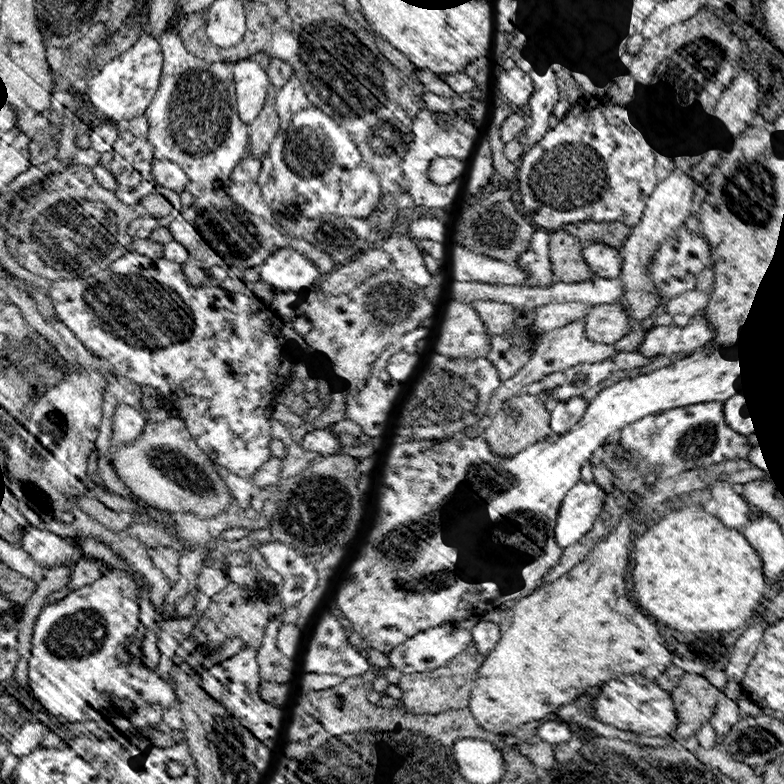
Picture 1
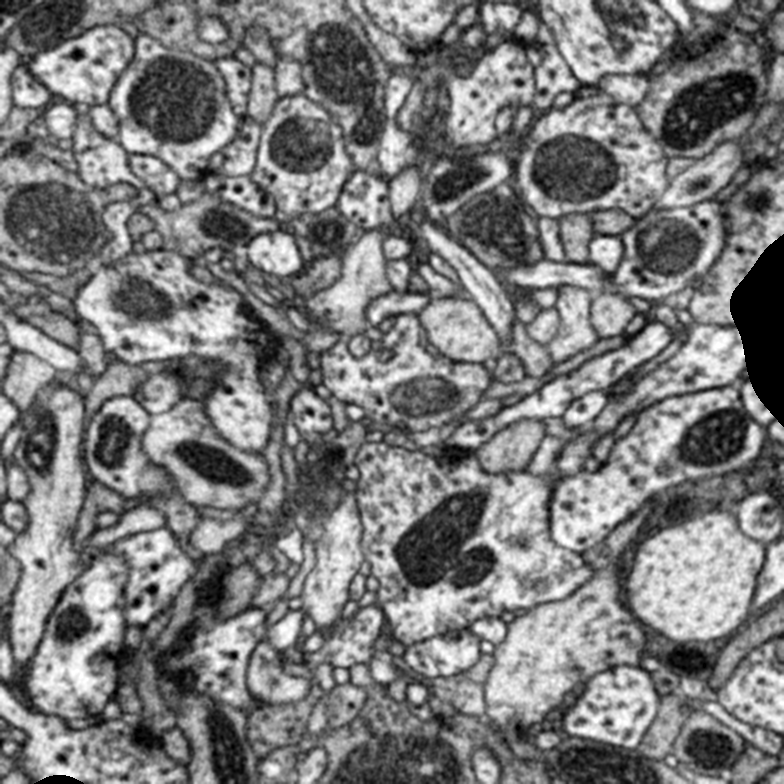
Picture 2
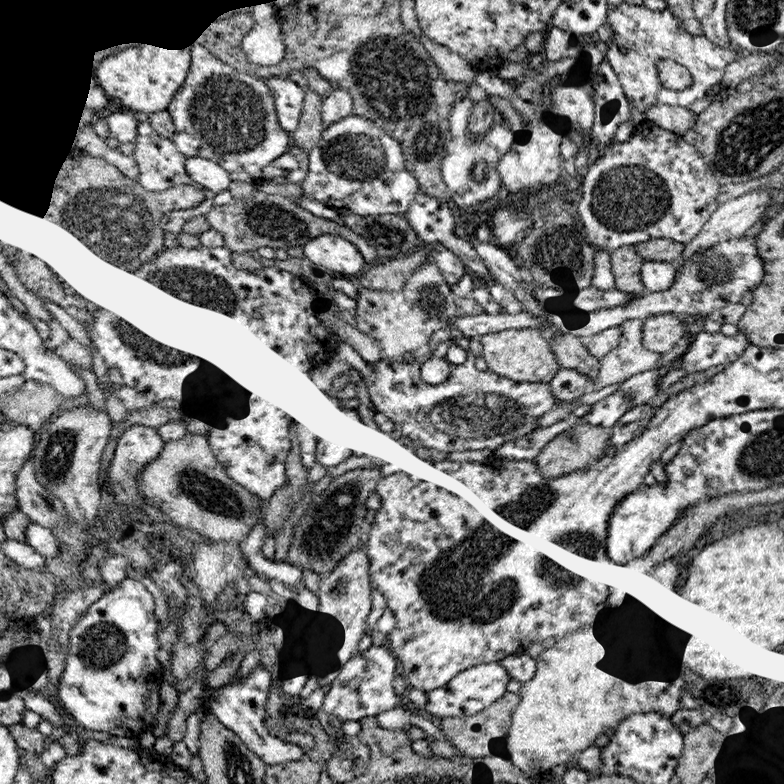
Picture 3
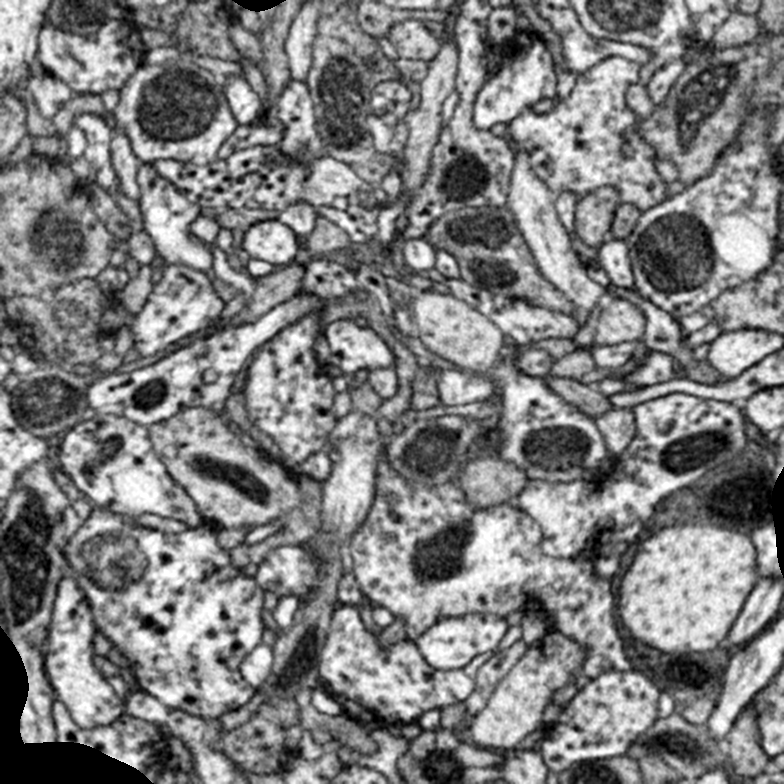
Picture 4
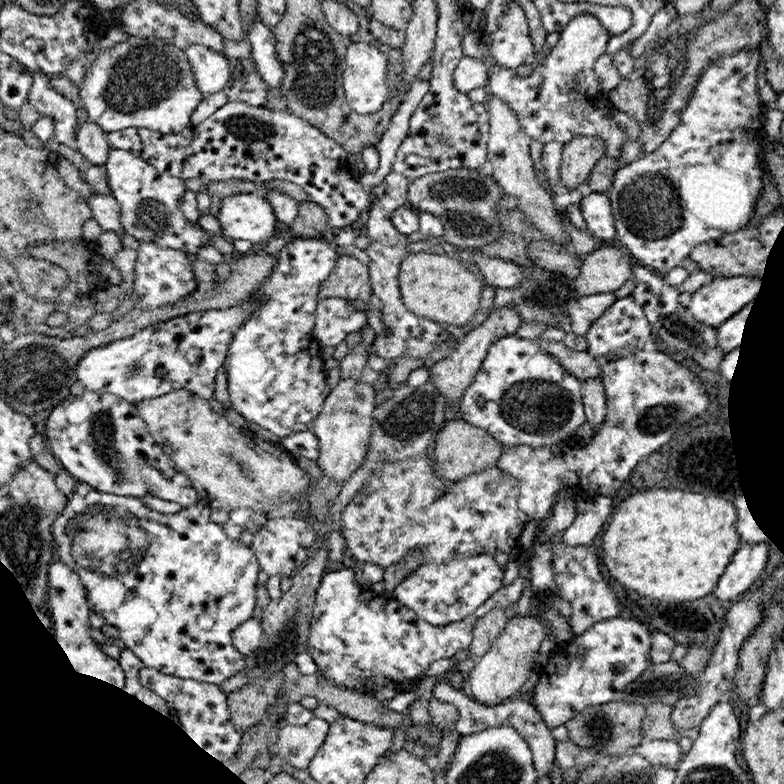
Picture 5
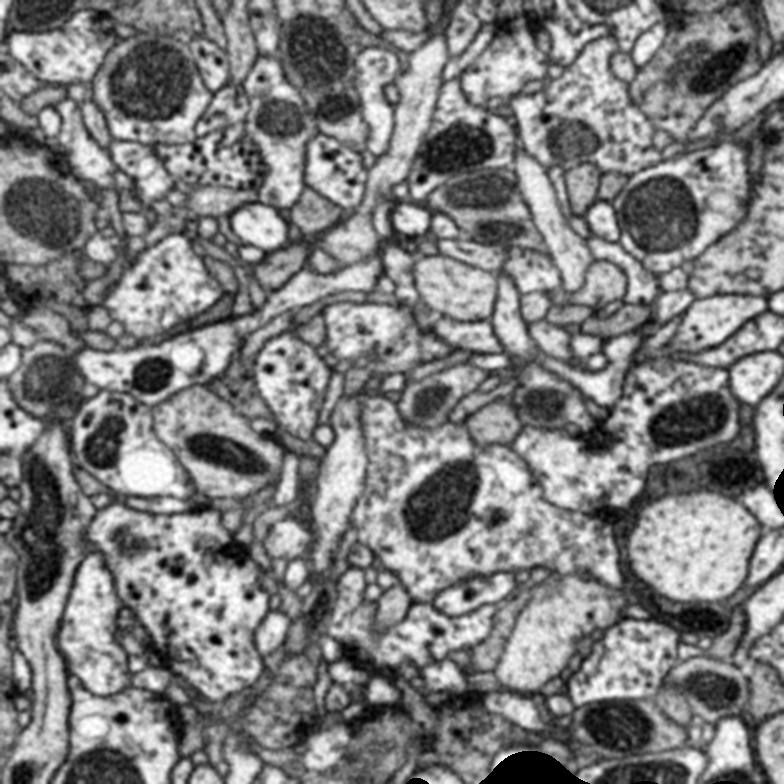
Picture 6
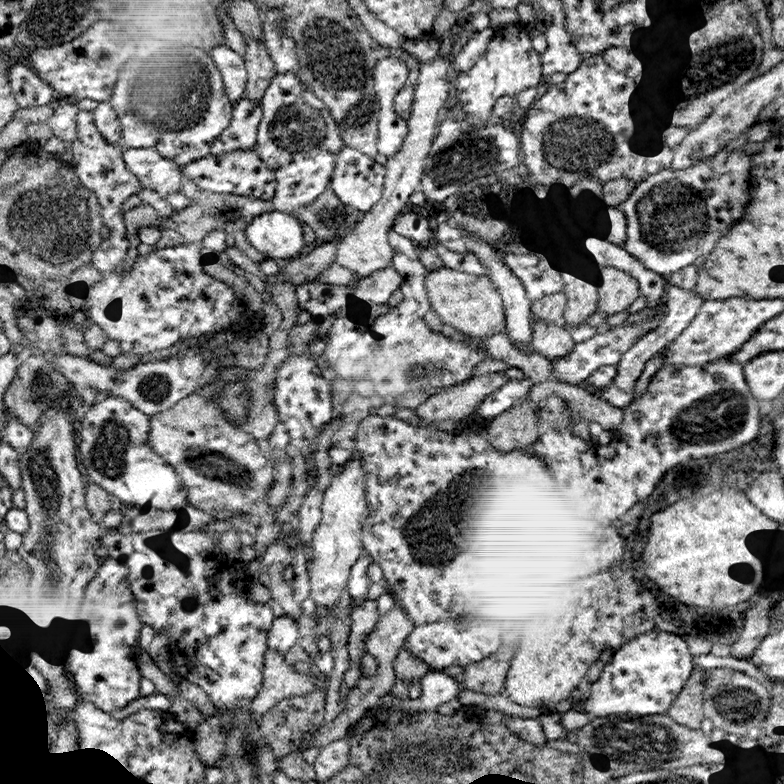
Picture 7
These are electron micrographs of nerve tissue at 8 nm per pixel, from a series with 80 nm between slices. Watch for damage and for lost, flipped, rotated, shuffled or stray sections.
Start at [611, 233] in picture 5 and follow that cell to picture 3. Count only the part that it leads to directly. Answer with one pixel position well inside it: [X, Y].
[658, 277]

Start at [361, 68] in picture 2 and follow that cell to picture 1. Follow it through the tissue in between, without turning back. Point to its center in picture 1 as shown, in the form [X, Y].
[292, 10]

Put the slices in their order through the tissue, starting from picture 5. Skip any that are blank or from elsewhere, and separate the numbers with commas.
5, 4, 6, 7, 2, 3, 1

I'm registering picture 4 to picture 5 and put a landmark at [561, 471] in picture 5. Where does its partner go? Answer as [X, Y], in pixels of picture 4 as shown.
[582, 513]

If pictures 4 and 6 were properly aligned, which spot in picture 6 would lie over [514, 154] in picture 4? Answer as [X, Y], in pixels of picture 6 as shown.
[511, 126]

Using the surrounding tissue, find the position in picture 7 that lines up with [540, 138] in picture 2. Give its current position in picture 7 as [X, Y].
[543, 118]

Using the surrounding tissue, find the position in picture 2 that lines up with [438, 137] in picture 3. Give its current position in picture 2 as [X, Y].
[379, 120]

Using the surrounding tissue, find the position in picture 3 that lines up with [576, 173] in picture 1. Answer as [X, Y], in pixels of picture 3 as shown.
[637, 196]

